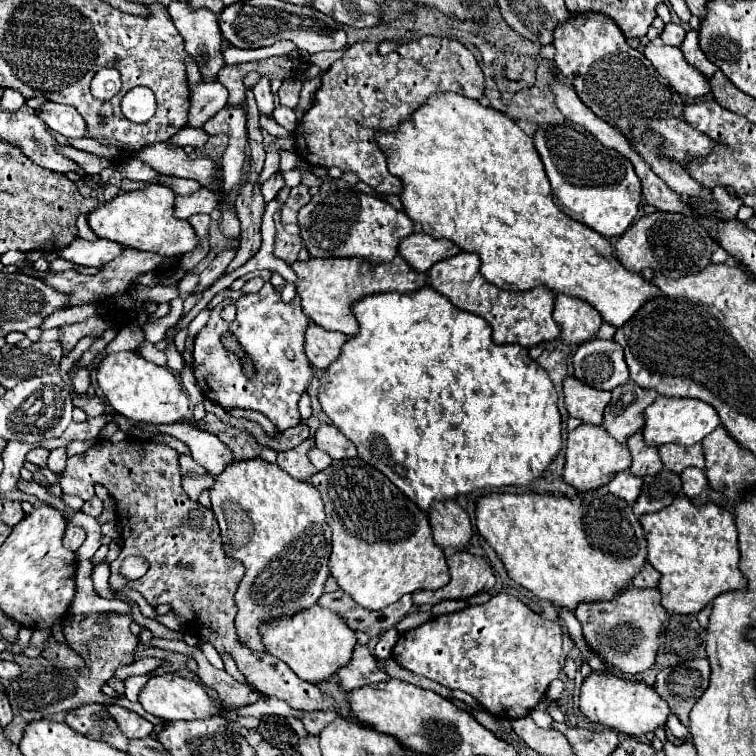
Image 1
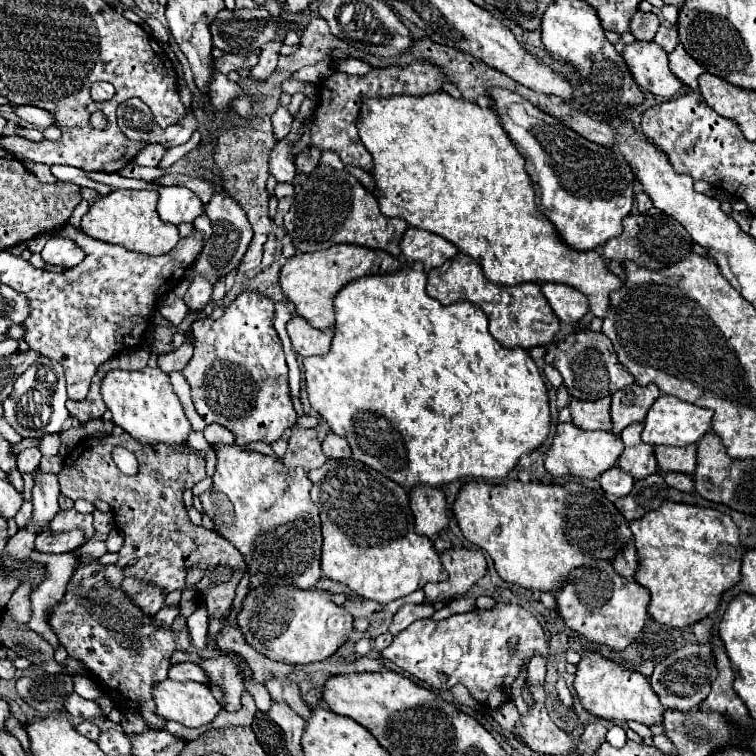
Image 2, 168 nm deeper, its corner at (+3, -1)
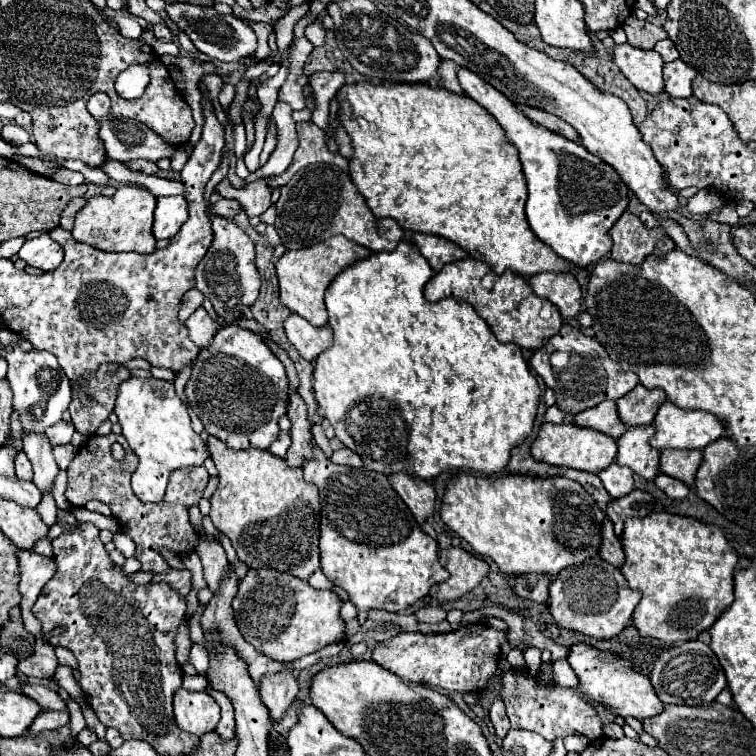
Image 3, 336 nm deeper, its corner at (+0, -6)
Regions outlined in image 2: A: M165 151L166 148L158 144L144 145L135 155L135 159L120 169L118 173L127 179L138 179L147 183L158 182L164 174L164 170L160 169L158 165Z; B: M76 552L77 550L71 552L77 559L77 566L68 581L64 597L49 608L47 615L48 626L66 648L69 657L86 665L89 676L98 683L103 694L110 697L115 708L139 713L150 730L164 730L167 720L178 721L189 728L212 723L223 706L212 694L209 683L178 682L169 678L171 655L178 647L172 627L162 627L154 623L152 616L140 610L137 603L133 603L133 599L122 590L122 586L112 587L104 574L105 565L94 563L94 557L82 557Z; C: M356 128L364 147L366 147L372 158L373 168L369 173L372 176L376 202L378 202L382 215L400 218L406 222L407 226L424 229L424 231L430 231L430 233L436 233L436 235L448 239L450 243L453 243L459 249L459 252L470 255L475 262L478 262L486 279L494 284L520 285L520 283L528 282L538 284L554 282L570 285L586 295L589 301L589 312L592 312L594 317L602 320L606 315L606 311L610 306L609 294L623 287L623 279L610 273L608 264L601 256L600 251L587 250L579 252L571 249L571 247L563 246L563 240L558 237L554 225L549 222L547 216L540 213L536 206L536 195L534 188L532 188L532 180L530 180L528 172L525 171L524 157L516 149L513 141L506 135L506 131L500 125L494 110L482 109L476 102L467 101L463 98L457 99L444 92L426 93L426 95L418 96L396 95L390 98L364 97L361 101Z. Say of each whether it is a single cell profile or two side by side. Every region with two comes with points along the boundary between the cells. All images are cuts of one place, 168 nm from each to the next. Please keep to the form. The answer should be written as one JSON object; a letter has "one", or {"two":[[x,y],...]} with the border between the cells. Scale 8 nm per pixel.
{"A":{"two":[[132,161],[143,166],[158,167]]},"B":{"two":[[169,678],[158,682],[152,688],[155,712],[166,720]]},"C":"one"}

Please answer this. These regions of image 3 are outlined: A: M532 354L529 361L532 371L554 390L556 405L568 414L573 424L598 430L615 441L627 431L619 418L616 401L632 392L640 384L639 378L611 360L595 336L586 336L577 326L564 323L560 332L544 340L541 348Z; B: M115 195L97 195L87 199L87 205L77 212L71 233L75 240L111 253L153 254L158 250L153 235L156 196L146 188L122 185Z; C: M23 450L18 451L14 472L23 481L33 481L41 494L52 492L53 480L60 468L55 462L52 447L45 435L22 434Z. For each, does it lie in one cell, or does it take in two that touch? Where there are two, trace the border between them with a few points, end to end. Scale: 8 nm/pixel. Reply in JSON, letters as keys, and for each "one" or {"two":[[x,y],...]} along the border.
{"A":{"two":[[615,401],[606,399],[593,407],[578,411],[570,417]]},"B":"one","C":{"two":[[21,451],[26,455],[31,465],[32,480]]}}

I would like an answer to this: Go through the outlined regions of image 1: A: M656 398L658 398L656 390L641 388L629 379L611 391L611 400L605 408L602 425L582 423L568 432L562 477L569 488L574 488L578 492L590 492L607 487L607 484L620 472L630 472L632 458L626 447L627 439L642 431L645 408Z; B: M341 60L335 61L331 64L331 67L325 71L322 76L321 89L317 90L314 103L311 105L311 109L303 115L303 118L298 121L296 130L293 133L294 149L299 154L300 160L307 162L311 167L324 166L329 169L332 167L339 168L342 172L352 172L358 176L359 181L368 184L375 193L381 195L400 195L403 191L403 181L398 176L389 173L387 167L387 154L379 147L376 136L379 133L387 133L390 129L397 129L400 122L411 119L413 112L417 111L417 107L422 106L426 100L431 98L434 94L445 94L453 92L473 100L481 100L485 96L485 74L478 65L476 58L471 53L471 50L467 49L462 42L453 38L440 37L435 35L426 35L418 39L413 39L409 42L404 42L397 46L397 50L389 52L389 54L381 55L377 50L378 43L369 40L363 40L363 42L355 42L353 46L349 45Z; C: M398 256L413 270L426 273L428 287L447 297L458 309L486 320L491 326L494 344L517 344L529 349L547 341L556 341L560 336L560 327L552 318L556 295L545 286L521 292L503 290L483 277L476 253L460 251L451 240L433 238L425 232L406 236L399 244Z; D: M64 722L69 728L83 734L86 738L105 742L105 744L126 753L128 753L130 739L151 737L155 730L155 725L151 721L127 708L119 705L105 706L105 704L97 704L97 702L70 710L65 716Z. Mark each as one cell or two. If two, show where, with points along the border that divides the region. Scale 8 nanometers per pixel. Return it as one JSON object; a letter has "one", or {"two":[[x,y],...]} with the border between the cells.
{"A":{"two":[[602,425],[616,441],[625,444]]},"B":"one","C":{"two":[[459,250],[455,255],[437,261],[426,273]]},"D":{"two":[[108,706],[109,715],[116,722],[117,727],[129,739]]}}

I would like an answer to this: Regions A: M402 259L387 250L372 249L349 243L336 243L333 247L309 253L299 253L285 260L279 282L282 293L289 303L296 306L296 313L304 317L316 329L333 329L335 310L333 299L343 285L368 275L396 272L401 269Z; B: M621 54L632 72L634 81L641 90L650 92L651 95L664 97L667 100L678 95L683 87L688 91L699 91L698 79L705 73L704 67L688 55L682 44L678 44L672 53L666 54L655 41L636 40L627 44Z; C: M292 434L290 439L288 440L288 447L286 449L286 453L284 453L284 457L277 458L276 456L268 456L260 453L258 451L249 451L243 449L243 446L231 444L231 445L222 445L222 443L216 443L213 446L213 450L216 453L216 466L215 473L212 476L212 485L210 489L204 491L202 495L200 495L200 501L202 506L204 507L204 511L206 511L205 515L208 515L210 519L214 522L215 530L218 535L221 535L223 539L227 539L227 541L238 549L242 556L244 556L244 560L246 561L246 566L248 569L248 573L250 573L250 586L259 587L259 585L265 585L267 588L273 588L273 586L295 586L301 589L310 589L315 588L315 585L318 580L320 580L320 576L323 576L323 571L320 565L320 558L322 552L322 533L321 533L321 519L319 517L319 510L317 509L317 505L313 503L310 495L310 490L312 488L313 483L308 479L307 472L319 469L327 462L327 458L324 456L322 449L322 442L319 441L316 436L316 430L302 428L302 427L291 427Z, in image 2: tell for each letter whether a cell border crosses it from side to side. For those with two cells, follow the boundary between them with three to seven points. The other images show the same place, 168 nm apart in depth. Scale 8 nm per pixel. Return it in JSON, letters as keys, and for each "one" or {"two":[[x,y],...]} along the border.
{"A":"one","B":{"two":[[668,54],[669,70],[685,86]]},"C":{"two":[[281,458],[287,466],[300,466],[306,472]]}}

